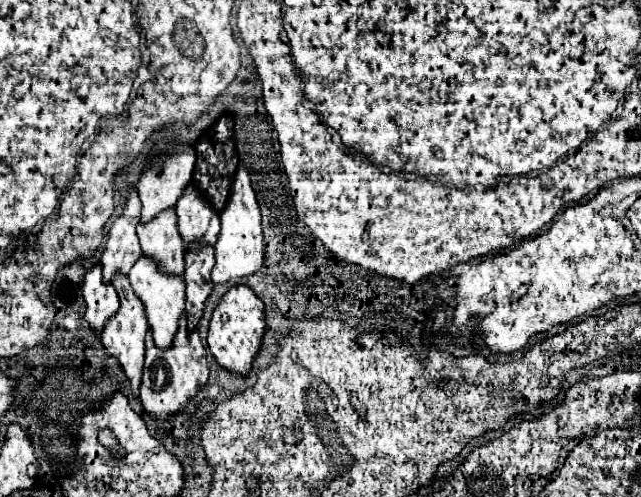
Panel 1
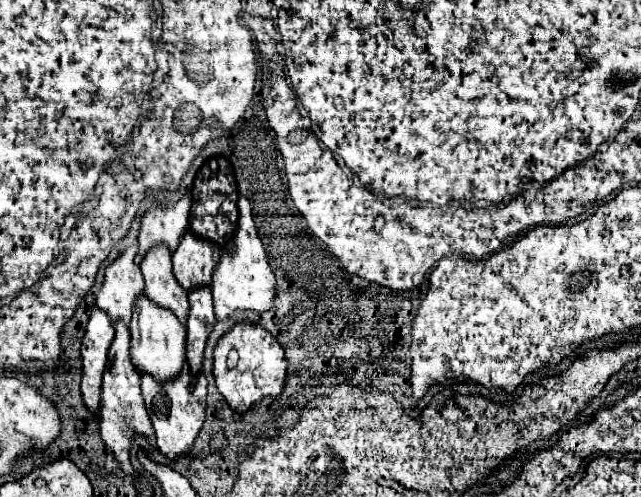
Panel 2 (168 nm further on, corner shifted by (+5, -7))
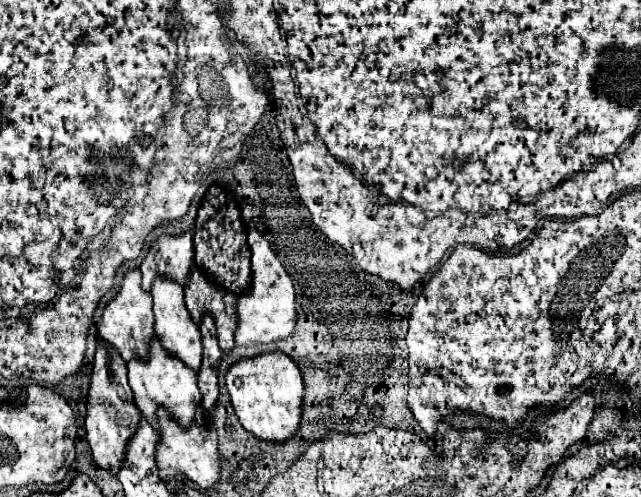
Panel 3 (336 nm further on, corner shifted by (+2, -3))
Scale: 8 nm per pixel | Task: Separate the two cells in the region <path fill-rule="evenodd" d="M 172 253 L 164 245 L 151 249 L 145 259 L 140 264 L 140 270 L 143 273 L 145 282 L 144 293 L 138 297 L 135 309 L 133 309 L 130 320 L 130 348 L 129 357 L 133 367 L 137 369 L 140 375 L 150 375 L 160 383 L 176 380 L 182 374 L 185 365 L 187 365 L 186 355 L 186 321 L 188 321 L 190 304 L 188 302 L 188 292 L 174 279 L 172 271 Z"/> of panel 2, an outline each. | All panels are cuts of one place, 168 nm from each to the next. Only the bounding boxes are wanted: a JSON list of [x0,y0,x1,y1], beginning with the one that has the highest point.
[[140,245,190,327],[129,293,187,383]]

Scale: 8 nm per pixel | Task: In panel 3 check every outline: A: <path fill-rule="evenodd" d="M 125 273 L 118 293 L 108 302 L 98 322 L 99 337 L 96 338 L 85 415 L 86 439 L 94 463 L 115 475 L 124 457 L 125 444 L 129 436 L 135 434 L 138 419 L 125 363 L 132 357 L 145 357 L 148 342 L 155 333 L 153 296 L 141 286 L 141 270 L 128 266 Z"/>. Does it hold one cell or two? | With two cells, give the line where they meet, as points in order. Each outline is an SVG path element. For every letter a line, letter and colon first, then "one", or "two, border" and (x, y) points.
A: two, border (99, 337), (105, 339), (117, 351), (124, 363)

